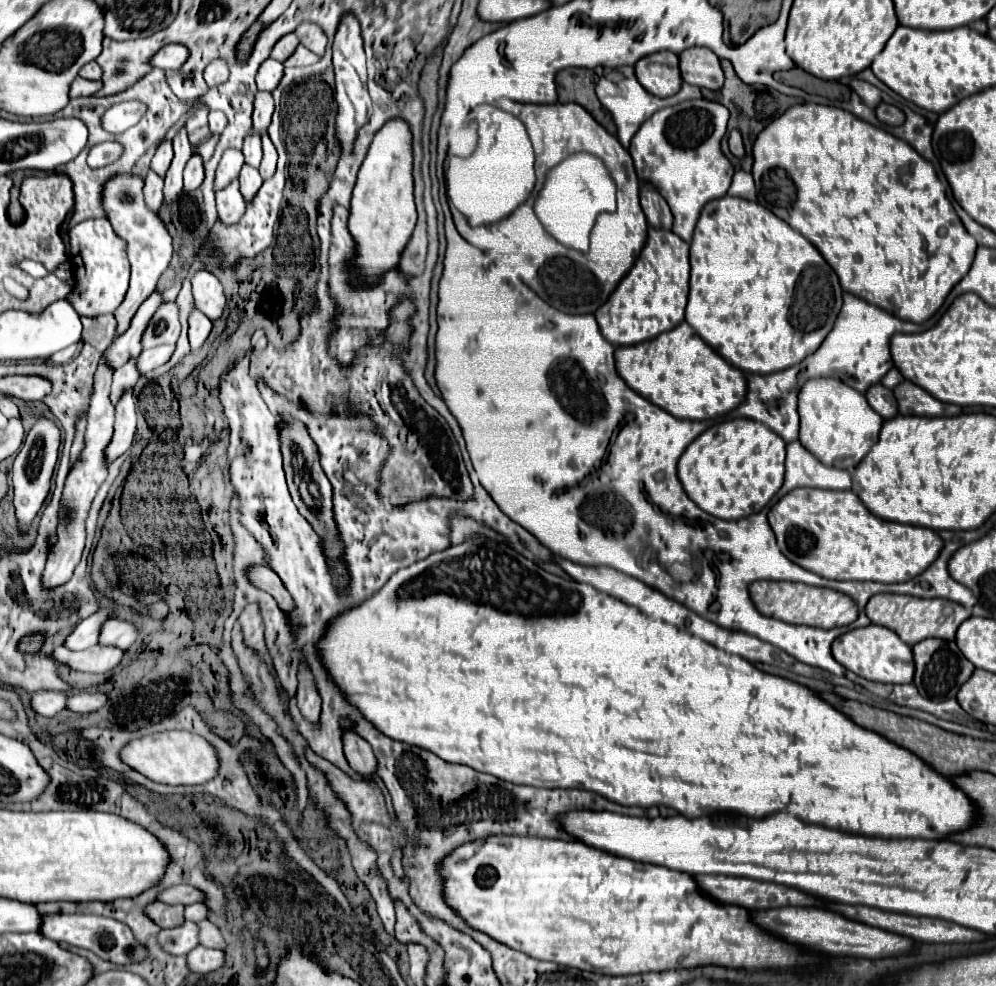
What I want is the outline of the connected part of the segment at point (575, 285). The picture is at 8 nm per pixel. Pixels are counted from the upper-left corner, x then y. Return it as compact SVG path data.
M520 104L518 118L524 122L532 140L536 168L540 174L546 174L550 168L576 152L588 152L600 158L608 168L612 180L616 182L616 212L598 216L596 226L590 234L588 252L576 252L556 242L538 222L538 216L534 214L534 202L518 206L514 214L510 214L502 222L494 222L494 226L476 228L470 228L458 214L458 210L452 210L456 230L472 246L484 250L492 258L510 264L518 272L520 280L550 306L568 314L596 312L606 302L610 292L614 292L616 284L632 268L634 260L646 244L648 224L638 202L640 180L636 176L632 156L580 104Z

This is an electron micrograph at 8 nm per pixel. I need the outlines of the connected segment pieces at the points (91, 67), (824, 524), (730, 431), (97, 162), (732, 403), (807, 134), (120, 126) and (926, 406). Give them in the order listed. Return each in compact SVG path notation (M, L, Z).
M90 62L80 70L80 76L88 78L88 80L100 80L102 78L102 68L96 62Z
M794 488L770 508L768 522L776 534L776 542L782 554L788 560L802 566L804 570L810 570L830 580L872 580L886 584L906 582L922 574L922 570L926 570L926 566L930 566L930 562L934 562L934 558L938 558L942 550L942 540L934 530L888 522L878 516L872 516L852 490L834 492L820 488Z
M750 418L718 422L704 430L680 456L678 478L684 492L704 512L722 520L740 520L760 512L784 480L786 442L768 426Z
M106 142L106 144L92 146L90 154L88 154L88 166L90 168L106 166L106 164L114 162L116 158L120 158L120 154L122 154L122 146L116 144L116 142Z
M686 322L652 340L634 346L618 346L614 360L618 376L636 394L676 418L710 420L734 410L746 396L742 370L732 368Z
M812 102L796 104L758 134L752 154L758 204L772 210L818 248L838 274L844 292L850 292L900 320L924 322L942 306L954 284L958 284L970 270L978 244L966 234L932 164L910 144L886 130L834 106Z
M140 102L114 104L104 112L102 128L110 134L120 134L120 132L128 130L130 126L134 126L142 118L144 110L146 110L146 106Z
M910 380L900 382L898 388L894 388L894 396L898 402L898 412L906 416L954 416L960 414L960 408L954 404L938 402L934 400L926 390L914 386Z

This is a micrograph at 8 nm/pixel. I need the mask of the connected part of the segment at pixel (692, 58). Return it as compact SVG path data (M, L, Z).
M688 48L680 54L680 74L682 80L700 88L720 90L724 84L724 74L720 60L708 48Z

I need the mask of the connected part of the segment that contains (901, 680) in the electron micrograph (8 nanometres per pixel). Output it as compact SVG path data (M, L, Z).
M870 624L866 628L856 628L832 642L832 656L836 662L840 662L844 668L852 670L854 674L872 680L872 682L886 682L886 684L908 684L914 676L914 662L912 662L912 650L908 644L904 644L896 632Z

